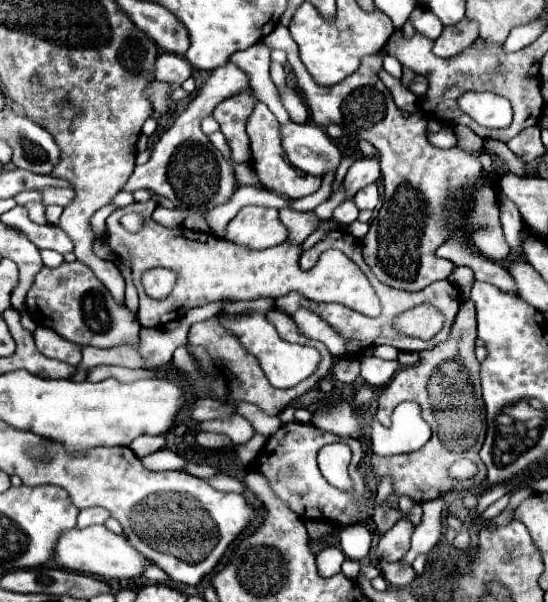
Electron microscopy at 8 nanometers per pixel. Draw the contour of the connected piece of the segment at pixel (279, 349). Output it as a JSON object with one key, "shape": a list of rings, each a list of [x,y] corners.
{"shape":[[[248,310],[244,314],[240,312],[232,318],[228,318],[224,314],[216,314],[216,318],[220,318],[224,328],[230,330],[238,338],[238,342],[246,348],[246,352],[256,356],[256,360],[260,362],[260,368],[264,370],[266,378],[270,380],[270,384],[274,388],[292,388],[292,386],[300,384],[302,380],[306,380],[308,376],[312,376],[312,372],[316,372],[316,368],[320,366],[320,352],[312,346],[290,344],[290,342],[282,340],[274,328],[274,324],[266,318],[264,310]]]}

